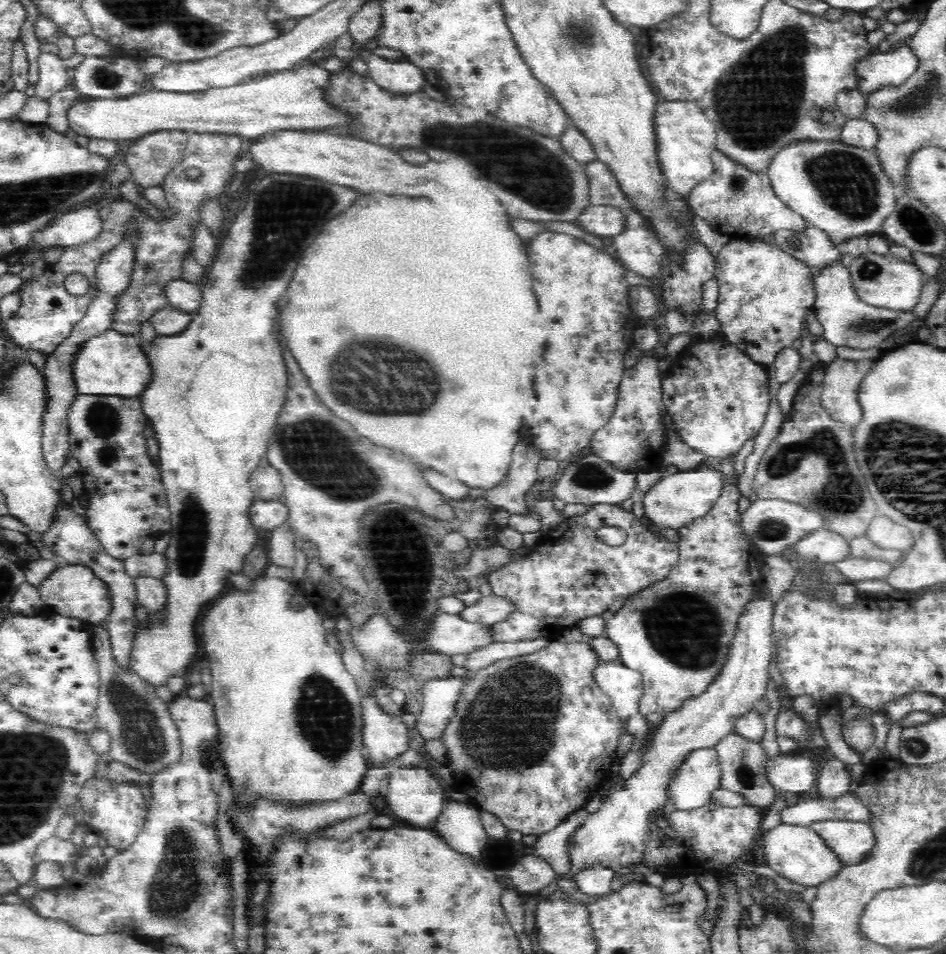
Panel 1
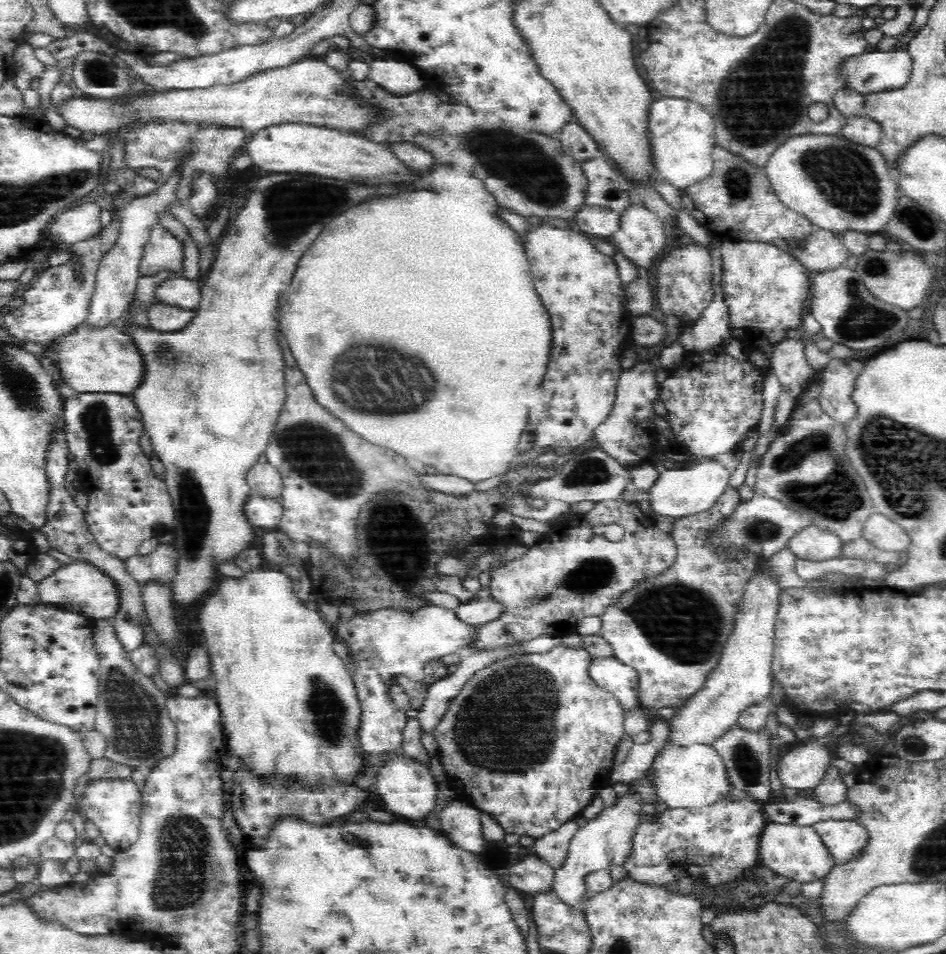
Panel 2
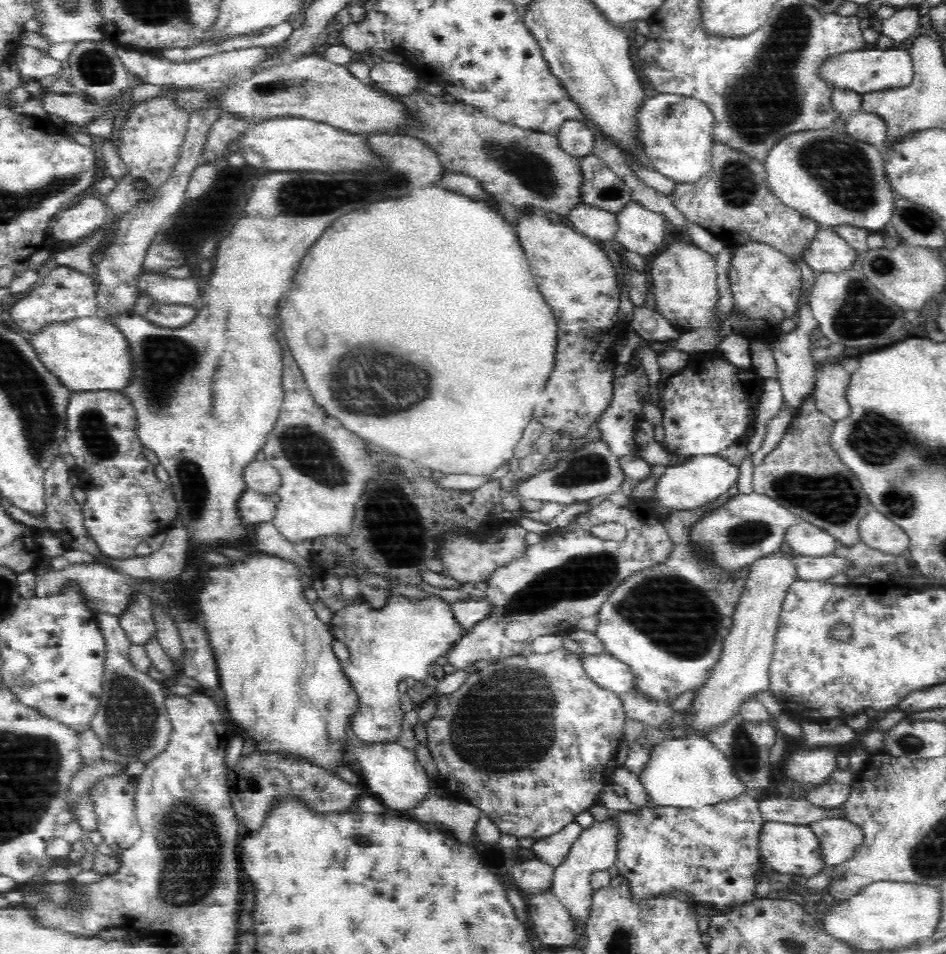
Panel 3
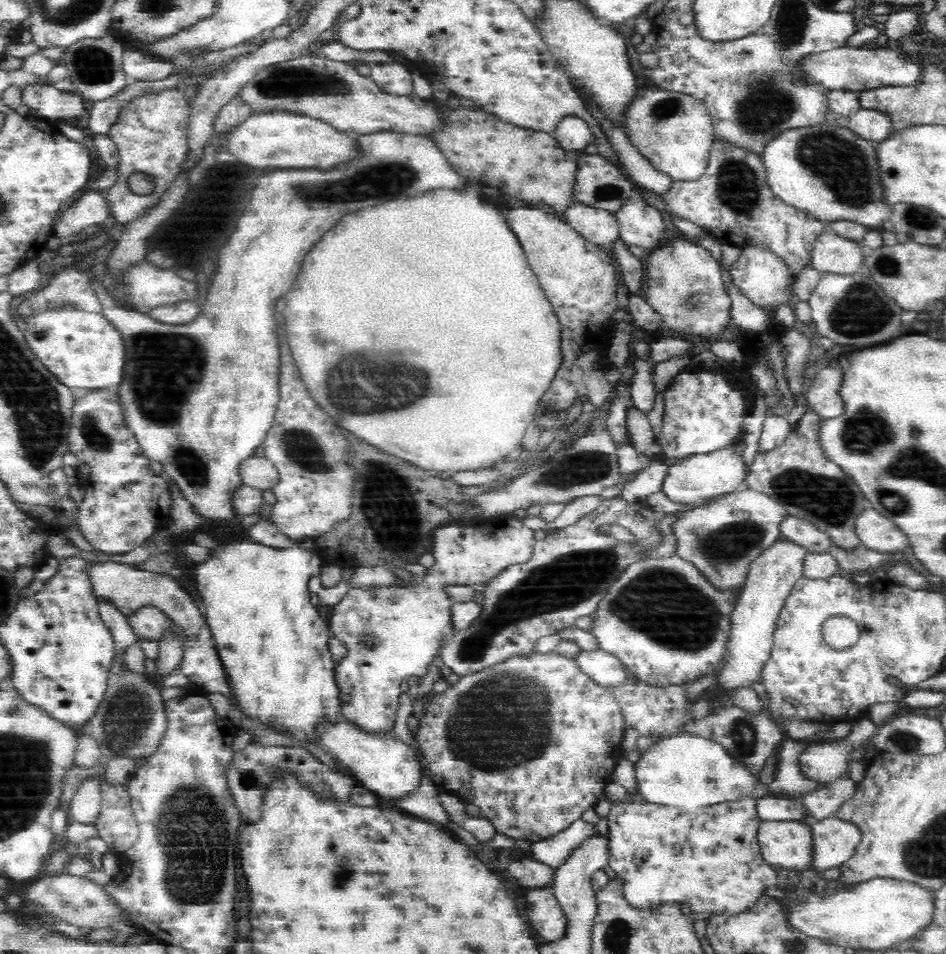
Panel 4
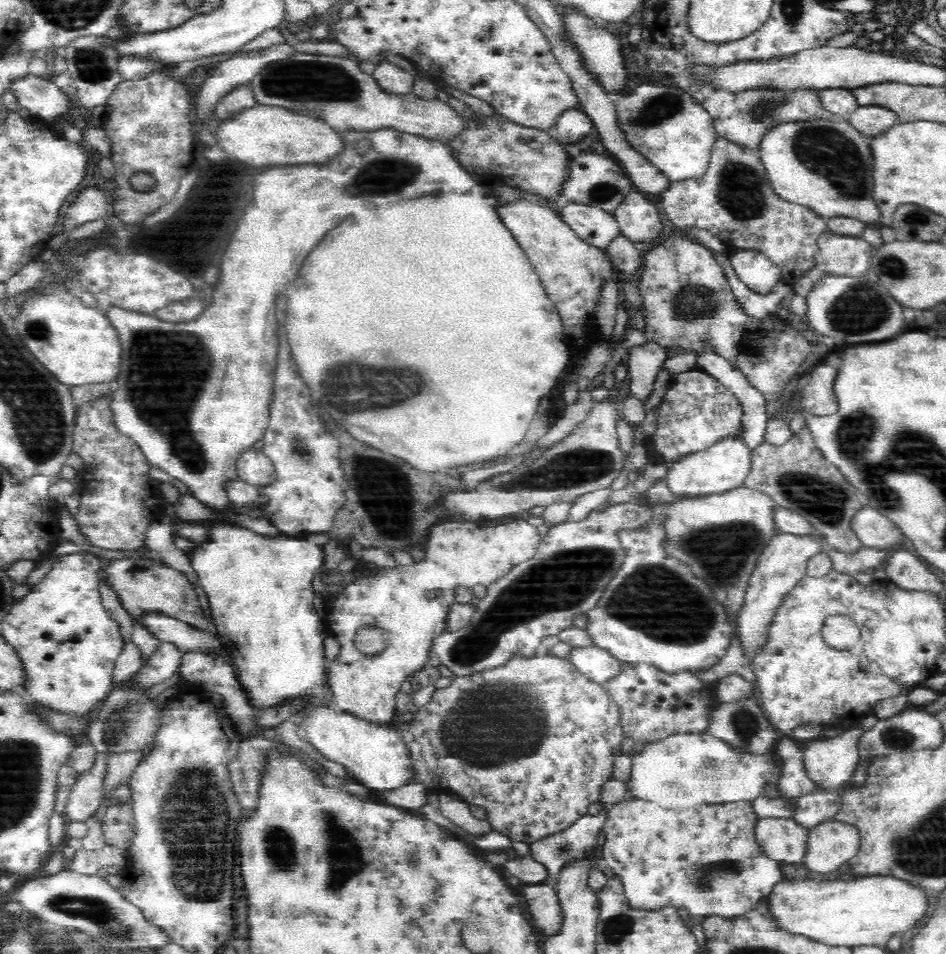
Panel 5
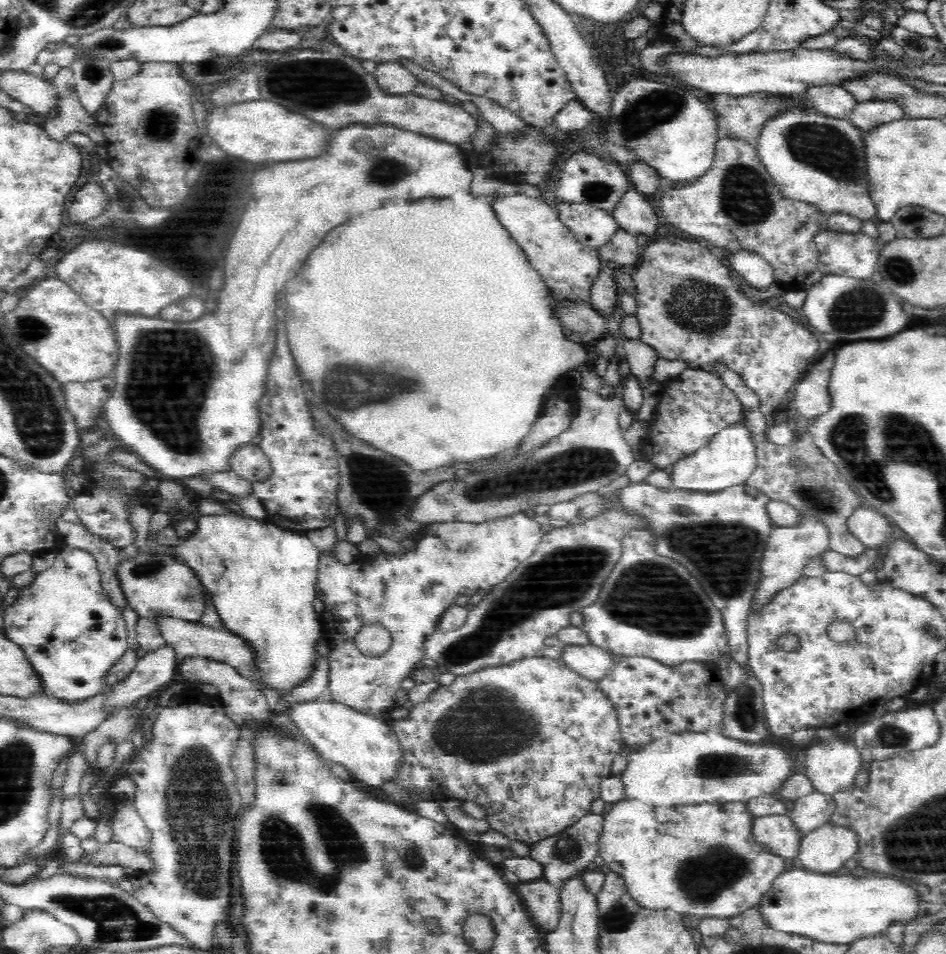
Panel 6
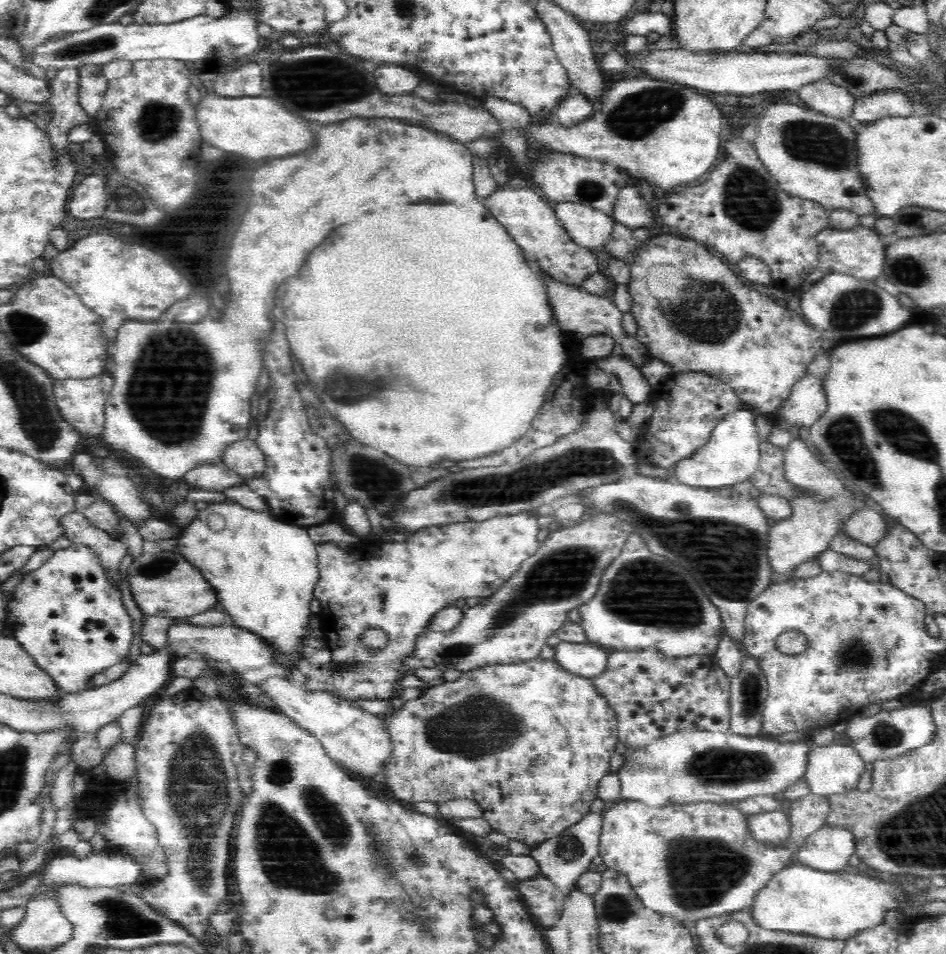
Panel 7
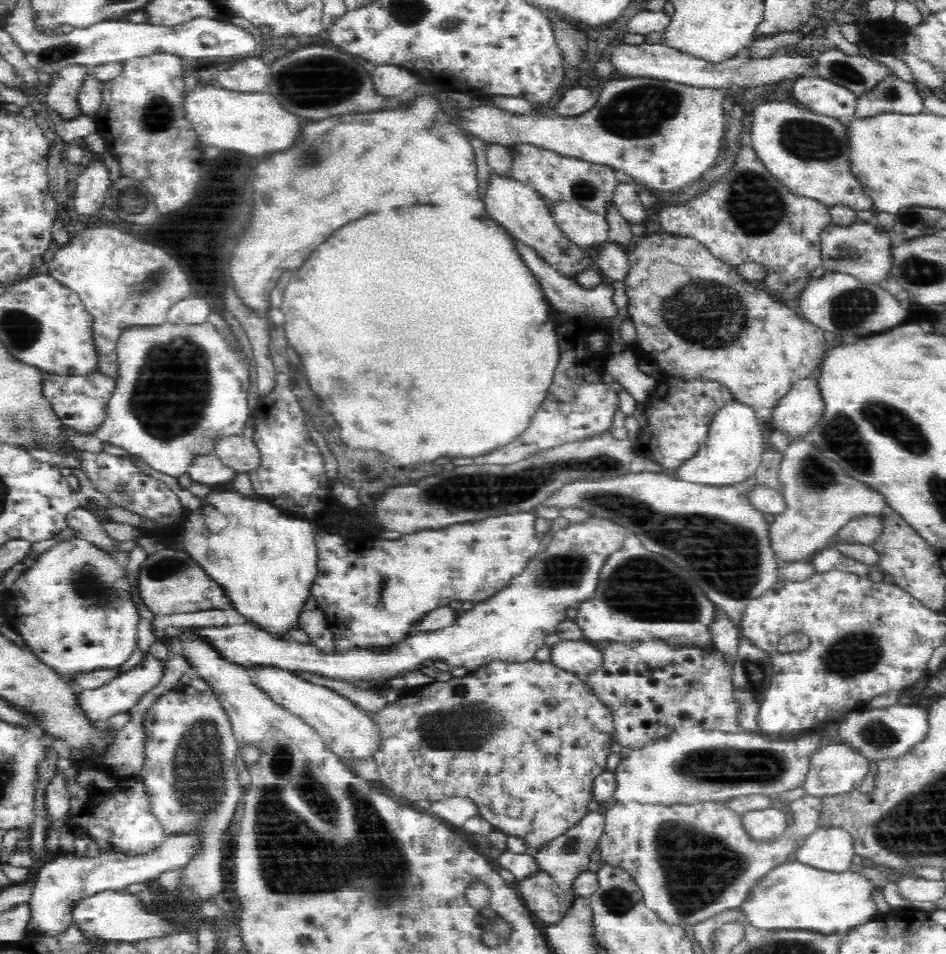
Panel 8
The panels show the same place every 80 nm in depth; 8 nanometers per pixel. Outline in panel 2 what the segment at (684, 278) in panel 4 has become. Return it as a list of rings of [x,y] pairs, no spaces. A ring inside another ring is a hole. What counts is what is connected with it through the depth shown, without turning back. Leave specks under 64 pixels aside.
[[[686,244],[684,248],[672,249],[657,268],[656,300],[666,314],[684,318],[686,328],[700,316],[714,297],[711,288],[712,262],[708,246]]]

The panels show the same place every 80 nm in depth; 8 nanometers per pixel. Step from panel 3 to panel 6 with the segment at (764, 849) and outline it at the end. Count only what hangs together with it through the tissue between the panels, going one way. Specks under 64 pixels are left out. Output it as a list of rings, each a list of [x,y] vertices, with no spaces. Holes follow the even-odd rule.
[[[788,815],[753,817],[753,839],[781,859],[796,858],[806,836]]]

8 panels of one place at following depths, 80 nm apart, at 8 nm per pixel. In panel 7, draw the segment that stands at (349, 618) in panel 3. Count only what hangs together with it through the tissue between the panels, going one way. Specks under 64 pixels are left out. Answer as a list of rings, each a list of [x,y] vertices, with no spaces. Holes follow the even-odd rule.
[[[536,512],[495,516],[483,521],[428,526],[403,543],[380,542],[376,552],[366,552],[361,547],[346,555],[332,544],[317,546],[319,579],[314,594],[316,600],[321,602],[321,612],[316,617],[318,630],[332,657],[332,695],[358,706],[364,702],[390,702],[396,697],[396,682],[404,674],[411,673],[416,664],[419,638],[431,630],[435,616],[458,598],[475,596],[484,599],[490,596],[538,550],[541,528]],[[370,626],[379,626],[389,634],[390,644],[386,648],[370,651],[360,645],[360,634]]]

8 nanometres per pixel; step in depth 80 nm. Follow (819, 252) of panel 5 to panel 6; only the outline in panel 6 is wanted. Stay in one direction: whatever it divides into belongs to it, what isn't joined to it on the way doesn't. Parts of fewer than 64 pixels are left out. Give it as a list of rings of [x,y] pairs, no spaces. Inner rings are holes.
[[[824,231],[815,236],[815,243],[819,249],[818,267],[825,274],[844,274],[857,279],[866,279],[875,271],[876,260],[880,250],[880,242],[860,233],[840,233]]]

